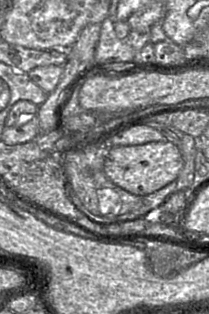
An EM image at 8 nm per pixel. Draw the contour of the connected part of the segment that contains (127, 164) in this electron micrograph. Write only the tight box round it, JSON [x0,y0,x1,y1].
[104,141,183,195]

